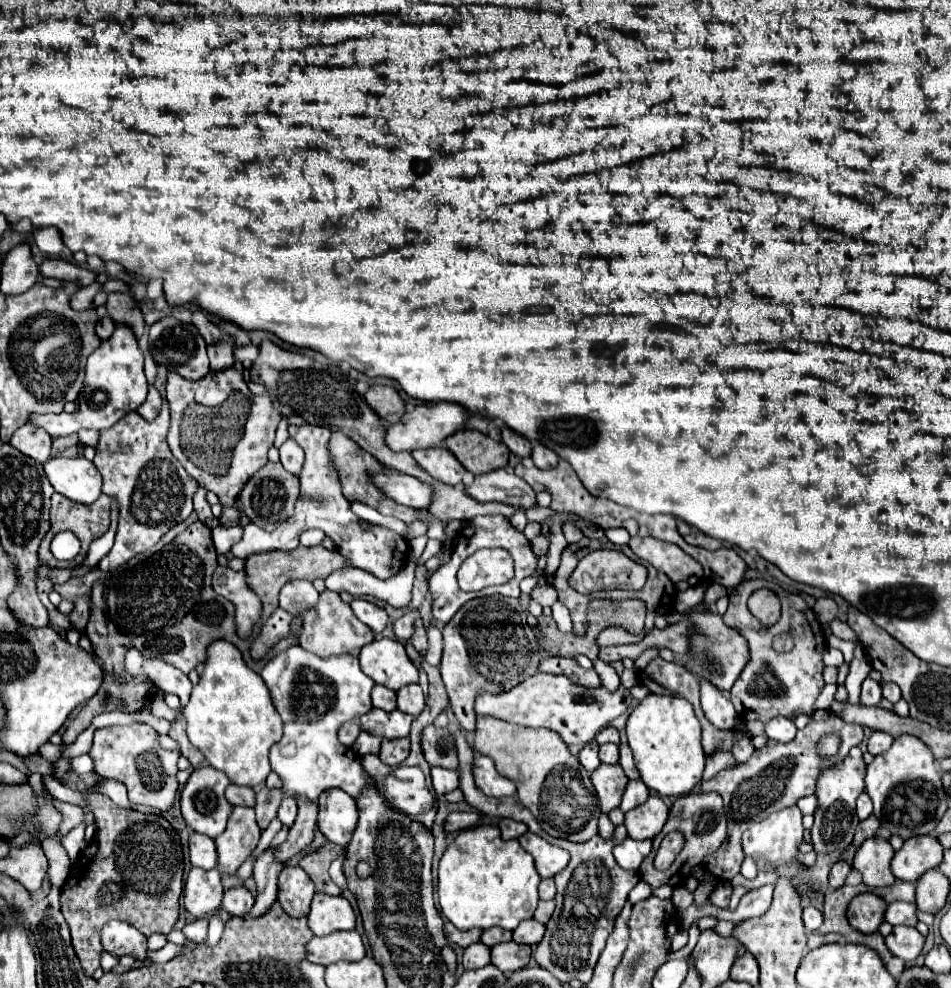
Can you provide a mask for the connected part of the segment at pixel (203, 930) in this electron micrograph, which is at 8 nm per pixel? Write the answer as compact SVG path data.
M207 917L195 919L195 921L187 923L187 925L183 927L185 937L187 937L189 941L193 941L193 943L205 943L205 941L207 941L207 923L209 923Z

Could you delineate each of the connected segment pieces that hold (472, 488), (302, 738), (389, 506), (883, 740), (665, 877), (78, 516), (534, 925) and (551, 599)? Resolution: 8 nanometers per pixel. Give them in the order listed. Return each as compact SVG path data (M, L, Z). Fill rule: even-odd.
M505 469L475 475L475 481L471 485L465 485L465 493L479 503L499 501L517 507L535 505L535 491L521 477L507 473Z
M295 645L271 659L263 667L261 677L269 687L277 713L283 719L283 739L271 747L269 753L271 767L283 781L283 793L291 797L305 795L317 801L321 791L339 787L351 797L357 797L367 785L367 779L363 777L357 753L351 751L351 757L347 757L349 747L339 743L337 729L345 721L361 717L373 707L369 691L375 683L359 671L359 659L353 655L333 655L321 659ZM301 711L313 713L303 715Z
M337 431L329 439L329 455L331 455L331 463L333 463L333 467L335 467L337 475L339 475L339 481L341 481L341 487L343 487L343 495L345 495L347 501L365 503L365 505L377 509L381 515L396 517L406 524L417 519L416 509L401 507L400 504L393 503L391 499L385 499L385 495L381 495L381 491L377 491L377 487L373 487L373 483L369 483L369 479L365 479L365 471L377 471L377 467L381 467L381 463L373 461L367 451L361 451L361 447L357 447L357 443L353 443L351 439L345 439L345 435L341 435Z
M873 733L871 737L869 737L869 743L867 743L867 751L871 753L871 755L879 755L879 753L883 753L885 749L889 749L891 747L891 743L893 743L893 737L889 737L887 733Z
M701 791L701 793L683 795L683 797L679 797L679 799L673 803L673 807L671 807L671 811L669 811L669 819L667 819L663 831L653 839L653 851L651 851L649 857L641 863L639 875L641 875L641 879L643 879L645 883L649 883L653 889L655 889L655 887L661 887L661 885L671 885L671 887L683 885L683 881L691 877L691 869L697 867L697 865L703 861L703 857L707 857L709 853L717 851L717 849L721 847L721 843L725 841L725 837L727 837L727 815L725 815L723 799L721 799L719 793L715 793L715 791L703 793L703 791ZM669 831L681 831L681 833L685 833L685 847L683 847L683 851L679 853L679 857L675 859L675 863L673 863L667 871L657 871L657 869L653 867L653 857L655 857L657 849L659 849L659 843L661 843L663 835L669 833Z
M53 493L53 497L51 497L51 511L49 511L51 529L49 529L49 533L43 537L43 541L41 541L41 545L39 545L39 559L41 559L41 563L43 563L43 565L49 565L49 567L59 567L59 569L71 569L71 567L81 565L81 563L85 561L85 557L87 557L87 551L89 551L91 541L107 533L109 523L111 523L111 521L109 521L109 511L111 511L111 499L109 499L107 495L101 495L101 497L99 497L95 503L91 503L91 505L81 505L81 503L73 503L73 501L65 499L63 495ZM59 531L73 531L73 533L79 537L79 541L81 541L81 551L79 551L79 555L77 555L75 559L71 559L71 561L57 561L57 559L51 555L51 551L49 551L49 543L51 543L51 539L53 539L53 535L59 533Z
M535 919L519 923L519 927L513 931L513 941L515 943L525 943L525 945L537 945L543 939L545 925L537 923Z
M547 583L547 585L537 585L535 589L533 589L533 593L531 593L531 599L535 599L539 605L543 605L543 607L551 607L555 601L557 601L557 591L555 591L555 587L551 585L551 583Z

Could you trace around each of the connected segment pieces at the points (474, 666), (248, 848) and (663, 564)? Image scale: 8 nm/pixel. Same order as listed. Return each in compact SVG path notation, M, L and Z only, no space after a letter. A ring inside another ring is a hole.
M485 597L485 599L473 599L465 603L465 607L461 607L461 611L457 611L453 619L445 625L443 639L445 639L445 649L443 649L443 659L441 659L439 669L441 669L443 683L449 695L449 705L465 731L475 731L473 705L475 705L475 697L481 691L497 695L507 689L513 689L515 685L523 683L529 675L535 675L539 661L541 661L539 643L535 641L535 633L527 625L527 613L523 613L519 599Z
M233 807L227 829L215 837L217 845L217 863L221 873L235 873L237 867L251 855L257 841L261 837L261 829L255 823L255 815L251 807Z
M631 537L629 547L639 559L651 563L657 571L663 571L673 583L687 581L689 577L703 579L701 565L671 543L661 543L649 537Z

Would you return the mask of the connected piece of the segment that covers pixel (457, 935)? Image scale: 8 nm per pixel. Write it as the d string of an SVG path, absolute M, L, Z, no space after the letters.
M445 921L445 935L451 943L457 943L459 947L469 947L471 943L477 943L481 937L481 929L469 929L469 931L457 931L457 927L453 927L453 923Z

